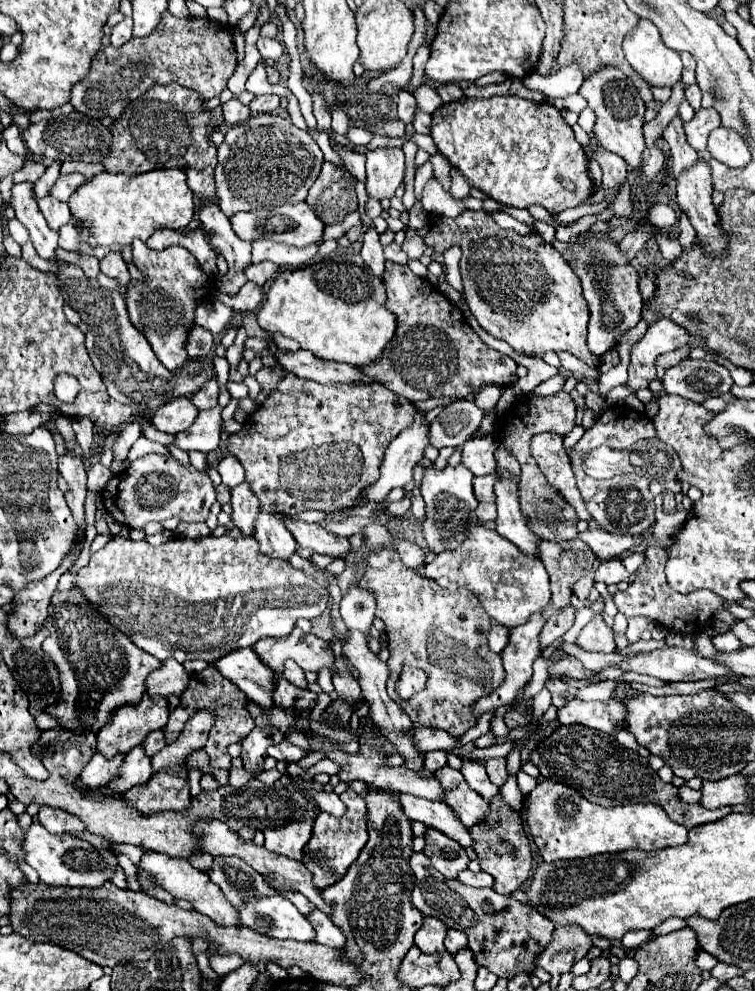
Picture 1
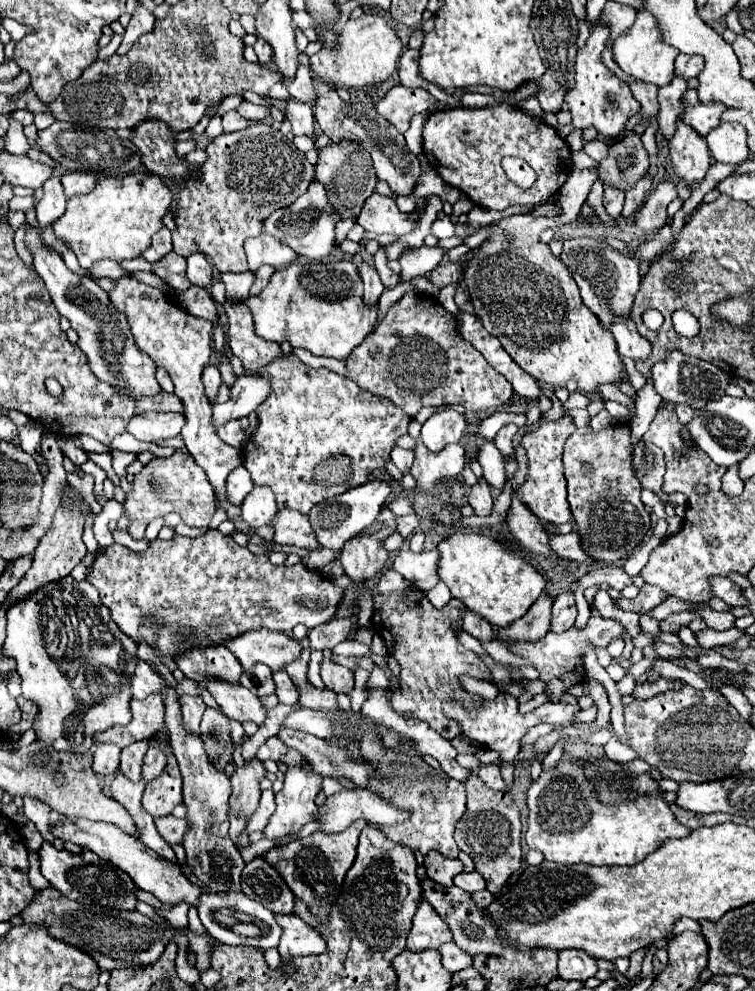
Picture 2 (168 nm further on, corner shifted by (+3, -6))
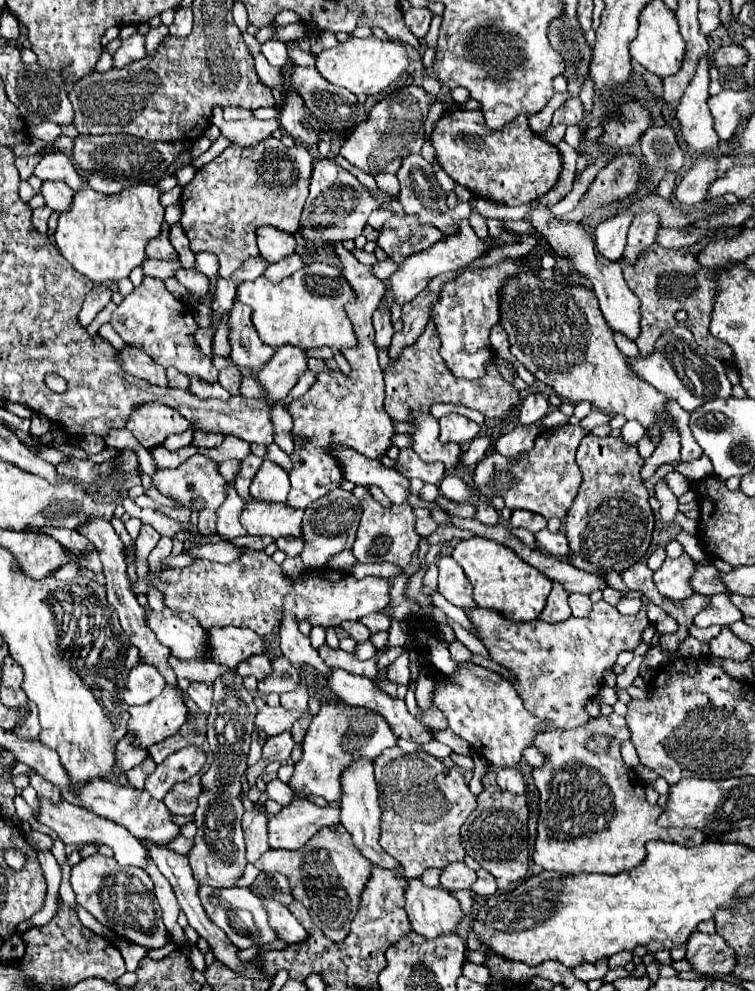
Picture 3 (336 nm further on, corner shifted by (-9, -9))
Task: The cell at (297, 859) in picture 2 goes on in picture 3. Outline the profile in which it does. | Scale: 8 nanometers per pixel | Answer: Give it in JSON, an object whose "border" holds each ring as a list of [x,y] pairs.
{"border":[[[343,826],[323,828],[299,850],[267,850],[259,862],[259,870],[281,872],[289,878],[295,900],[303,902],[313,918],[315,926],[333,942],[345,940],[349,934],[349,924],[357,914],[361,890],[371,874],[371,862],[353,846],[351,834]]]}

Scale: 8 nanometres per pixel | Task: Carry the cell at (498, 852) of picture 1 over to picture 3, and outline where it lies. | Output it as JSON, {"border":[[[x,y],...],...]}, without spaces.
{"border":[[[489,770],[481,782],[483,792],[477,796],[477,808],[461,826],[461,844],[473,860],[477,860],[487,872],[495,876],[499,890],[507,890],[521,882],[529,870],[527,800],[525,796],[503,792],[495,782],[493,770]]]}

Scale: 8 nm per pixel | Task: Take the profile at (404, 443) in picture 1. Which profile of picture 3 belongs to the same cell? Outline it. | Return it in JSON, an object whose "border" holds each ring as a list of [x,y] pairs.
{"border":[[[343,488],[329,492],[325,498],[319,498],[319,502],[313,502],[311,506],[305,508],[303,528],[301,528],[303,538],[305,538],[303,540],[305,548],[301,552],[301,560],[307,566],[307,570],[323,568],[329,556],[339,554],[343,550],[351,550],[361,514],[363,514],[363,508],[359,506],[357,498],[349,490],[343,490]]]}

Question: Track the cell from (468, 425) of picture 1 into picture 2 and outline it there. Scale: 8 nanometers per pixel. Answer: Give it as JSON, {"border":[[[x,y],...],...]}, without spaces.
{"border":[[[455,411],[435,413],[425,421],[421,429],[421,441],[429,451],[441,451],[447,443],[459,441],[465,427],[465,417]]]}

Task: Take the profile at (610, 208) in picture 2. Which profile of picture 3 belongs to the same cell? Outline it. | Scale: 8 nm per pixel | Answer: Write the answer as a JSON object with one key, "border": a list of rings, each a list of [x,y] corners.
{"border":[[[615,214],[595,228],[595,246],[603,258],[617,262],[623,256],[623,246],[627,244],[627,228],[631,220],[633,214]]]}

